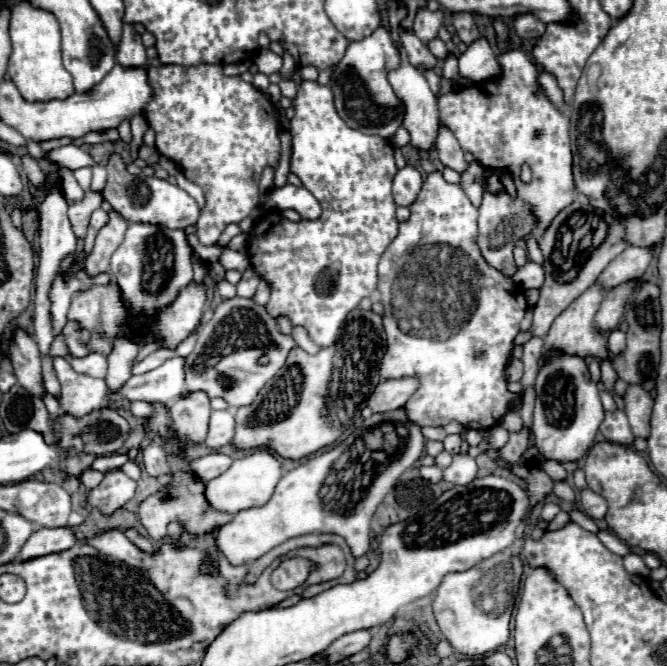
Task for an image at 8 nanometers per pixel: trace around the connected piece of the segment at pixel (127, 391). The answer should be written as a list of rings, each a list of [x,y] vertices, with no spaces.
[[[172,358],[146,374],[132,376],[132,380],[120,388],[120,400],[168,402],[178,398],[182,392],[186,392],[184,358]]]

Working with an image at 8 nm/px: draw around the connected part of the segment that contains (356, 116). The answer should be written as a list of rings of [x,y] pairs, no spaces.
[[[381,25],[372,36],[350,42],[344,58],[334,68],[330,88],[334,92],[334,104],[338,116],[354,130],[364,134],[378,134],[382,138],[392,138],[404,118],[404,106],[396,98],[386,74],[400,64],[400,52],[392,44],[390,34]]]

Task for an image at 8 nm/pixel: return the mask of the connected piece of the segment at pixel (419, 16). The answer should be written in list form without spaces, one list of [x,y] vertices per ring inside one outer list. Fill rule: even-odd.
[[[420,8],[414,16],[414,34],[422,40],[422,42],[428,42],[432,38],[436,38],[440,26],[444,24],[444,16],[446,12],[444,10],[436,10],[436,12],[430,12],[426,8]]]

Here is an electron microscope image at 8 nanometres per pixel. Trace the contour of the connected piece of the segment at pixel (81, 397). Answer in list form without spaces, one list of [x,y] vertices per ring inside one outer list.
[[[54,358],[54,372],[62,386],[60,390],[60,406],[62,412],[72,414],[74,418],[82,418],[84,414],[100,408],[106,394],[106,382],[98,378],[90,378],[72,370],[66,358]]]

